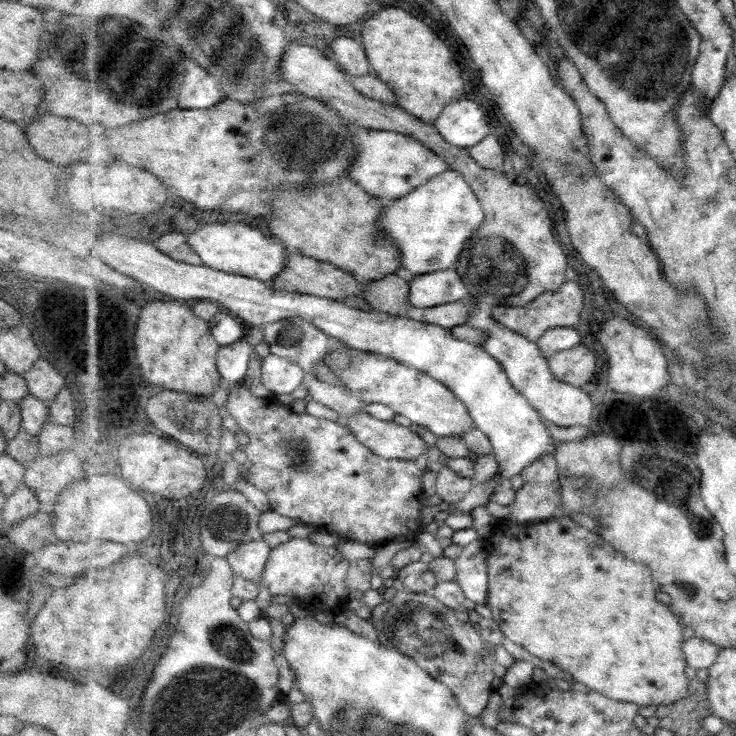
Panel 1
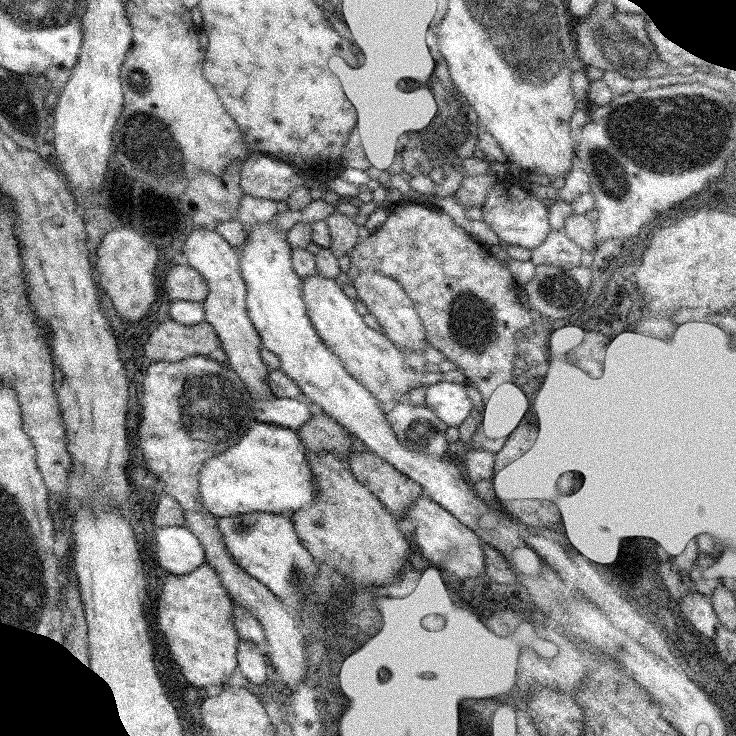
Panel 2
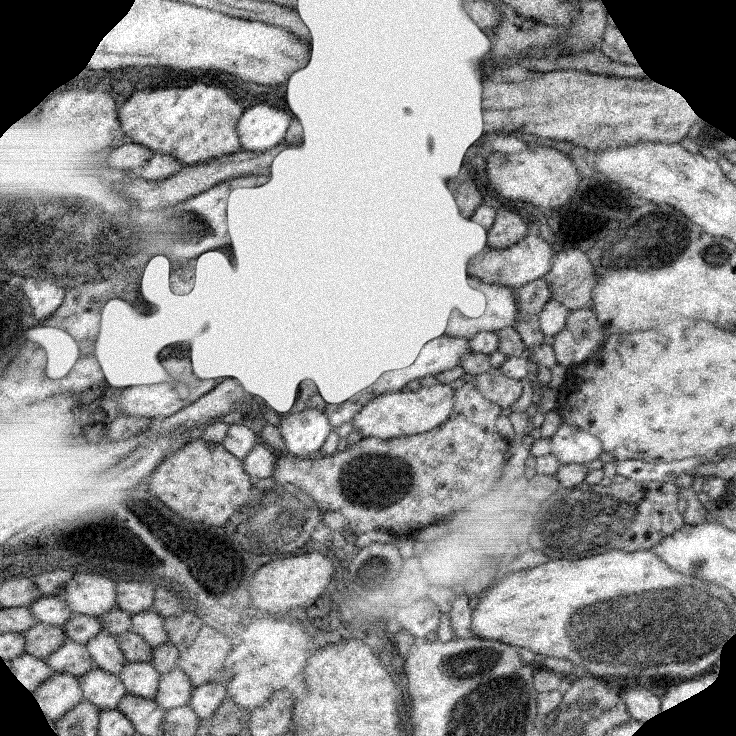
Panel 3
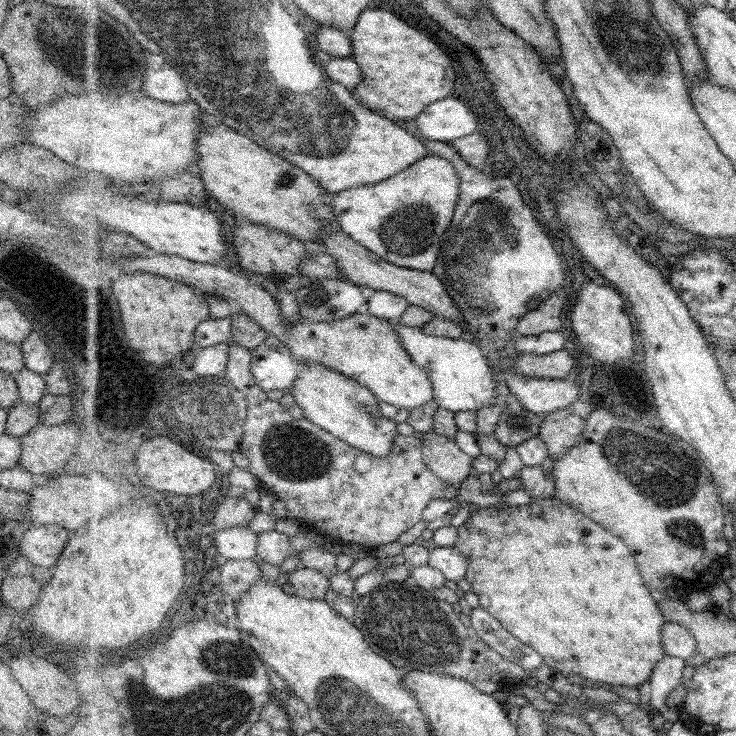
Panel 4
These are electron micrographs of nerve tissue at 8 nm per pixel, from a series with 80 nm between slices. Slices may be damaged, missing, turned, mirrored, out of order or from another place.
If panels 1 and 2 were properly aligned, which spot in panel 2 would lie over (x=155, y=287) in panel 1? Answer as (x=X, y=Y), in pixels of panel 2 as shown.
(x=526, y=533)

